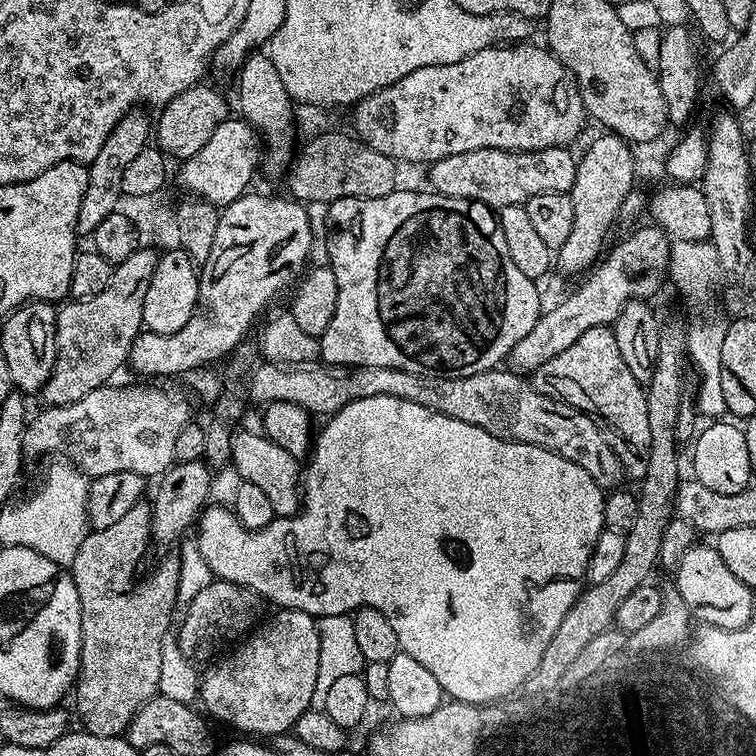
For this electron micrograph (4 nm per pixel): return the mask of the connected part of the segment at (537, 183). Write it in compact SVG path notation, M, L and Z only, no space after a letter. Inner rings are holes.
M567 147L543 148L533 152L507 152L483 148L482 150L466 150L466 154L450 154L450 158L442 158L427 169L432 179L431 187L442 196L453 196L463 200L477 200L487 204L493 210L499 210L511 204L525 204L530 198L547 192L571 193L576 173L575 155L571 156Z

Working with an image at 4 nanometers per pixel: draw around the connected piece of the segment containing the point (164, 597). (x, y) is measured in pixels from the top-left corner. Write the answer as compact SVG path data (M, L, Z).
M141 502L114 526L89 531L70 565L82 606L82 654L74 697L83 731L90 734L124 736L134 714L160 691L162 650L172 611L178 607L180 562L175 555L166 557L132 588L136 567L152 539L152 509Z

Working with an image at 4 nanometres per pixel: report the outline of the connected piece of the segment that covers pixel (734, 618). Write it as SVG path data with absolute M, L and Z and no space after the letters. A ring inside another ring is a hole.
M697 543L684 552L680 564L674 571L674 587L677 595L686 602L688 611L697 621L722 630L738 630L750 622L750 614L754 611L752 604L753 589L748 587L742 578L737 578L730 571L730 566L722 562L715 547Z

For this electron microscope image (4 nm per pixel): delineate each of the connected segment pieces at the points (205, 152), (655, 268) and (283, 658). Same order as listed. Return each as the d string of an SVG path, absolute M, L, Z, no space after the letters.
M229 118L222 122L222 126L218 126L218 130L214 130L210 142L206 142L206 146L202 146L202 150L198 150L198 154L194 154L179 165L180 184L188 191L186 193L204 200L206 203L215 206L232 204L239 196L243 196L249 191L248 183L251 182L252 175L255 174L259 164L262 164L262 141L259 132L243 118Z
M651 227L638 229L621 244L613 243L578 288L549 312L548 309L541 311L538 322L534 322L534 330L530 330L530 334L526 334L526 338L514 346L510 357L511 371L521 374L537 372L542 365L550 362L550 358L574 346L574 342L578 342L586 330L615 325L618 314L622 314L622 306L632 300L648 300L666 284L672 244L663 228Z
M293 608L273 612L276 613L269 620L267 617L258 630L253 631L243 643L233 647L208 666L213 668L203 669L199 677L198 700L199 703L204 703L203 711L213 721L221 720L222 723L237 728L240 734L247 734L252 738L283 736L289 730L295 729L300 715L312 708L314 686L318 682L317 617Z

